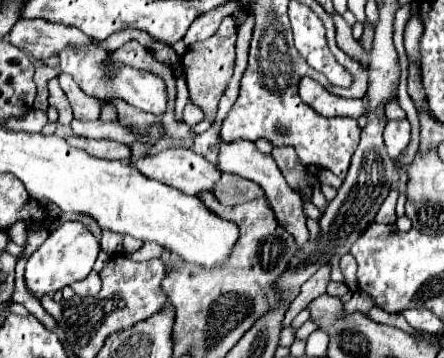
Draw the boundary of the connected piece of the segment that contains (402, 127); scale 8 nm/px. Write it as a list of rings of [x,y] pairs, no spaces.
[[[389,120],[387,122],[385,146],[387,146],[391,160],[395,160],[407,148],[409,138],[411,138],[411,126],[407,120]]]

